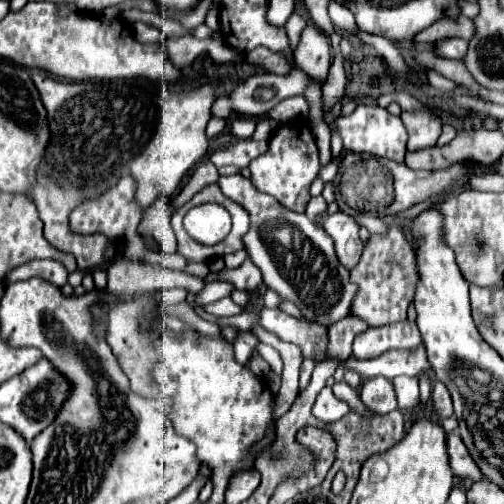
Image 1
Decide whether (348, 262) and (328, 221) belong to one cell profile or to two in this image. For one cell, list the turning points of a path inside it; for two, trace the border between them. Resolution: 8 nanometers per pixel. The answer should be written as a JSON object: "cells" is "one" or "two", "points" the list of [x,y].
{"cells":"one","points":[[345,256],[342,249]]}

